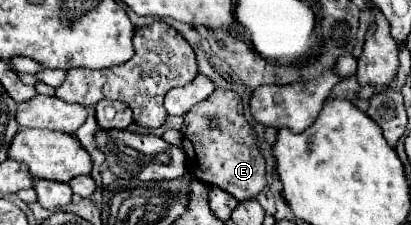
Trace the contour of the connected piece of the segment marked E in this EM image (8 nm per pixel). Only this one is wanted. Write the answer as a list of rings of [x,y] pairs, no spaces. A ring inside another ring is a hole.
[[[216,88],[212,96],[184,114],[184,126],[180,128],[182,150],[188,160],[188,172],[208,184],[230,192],[240,202],[256,198],[266,186],[266,158],[262,156],[254,128],[246,122],[242,112],[242,98],[232,90]],[[216,120],[214,126],[210,122]]]

